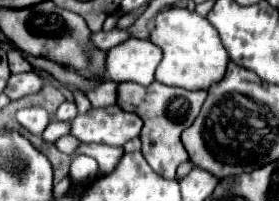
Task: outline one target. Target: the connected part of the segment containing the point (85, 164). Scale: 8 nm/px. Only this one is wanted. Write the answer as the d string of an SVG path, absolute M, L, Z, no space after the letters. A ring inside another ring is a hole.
M79 155L71 163L71 179L73 181L85 181L85 183L93 181L97 171L99 171L97 161L93 157L87 157L87 155Z

